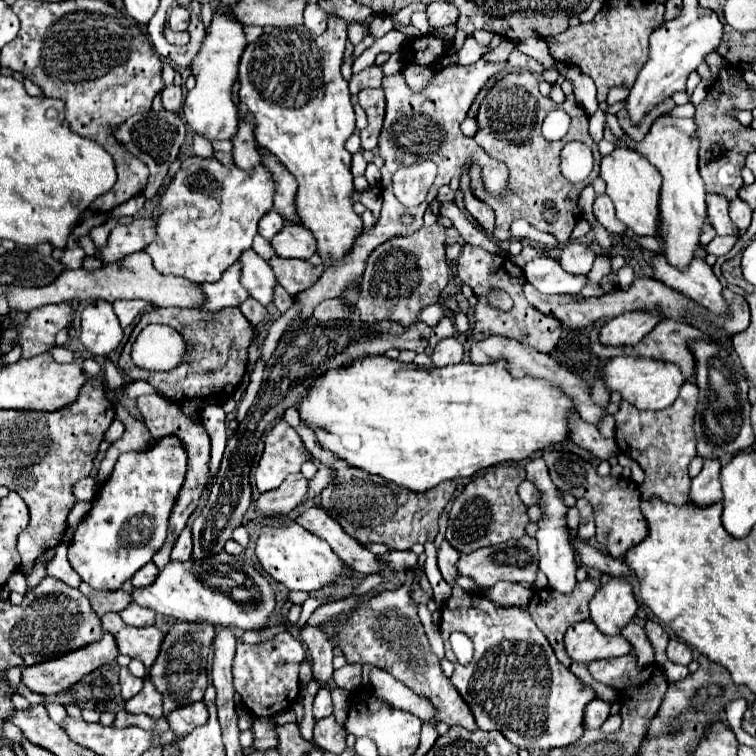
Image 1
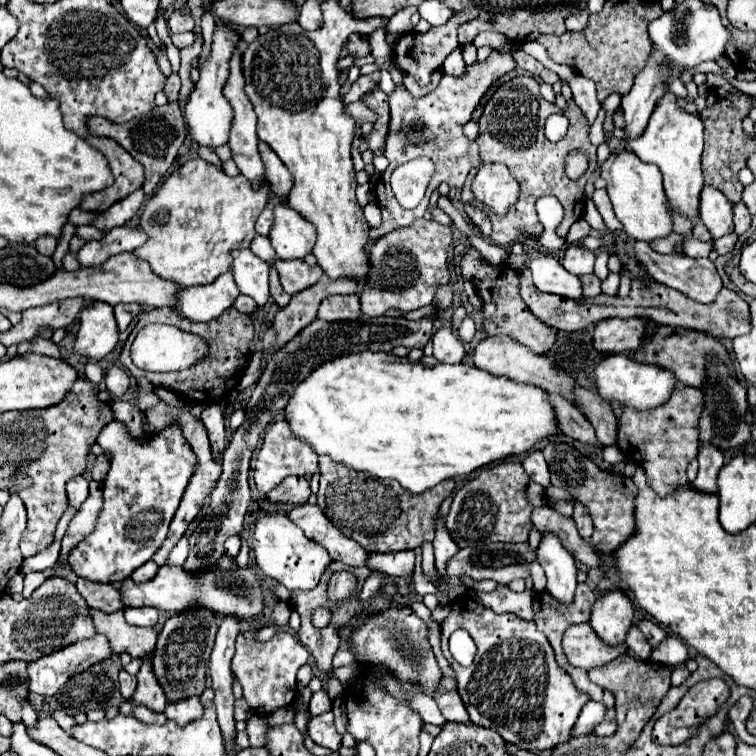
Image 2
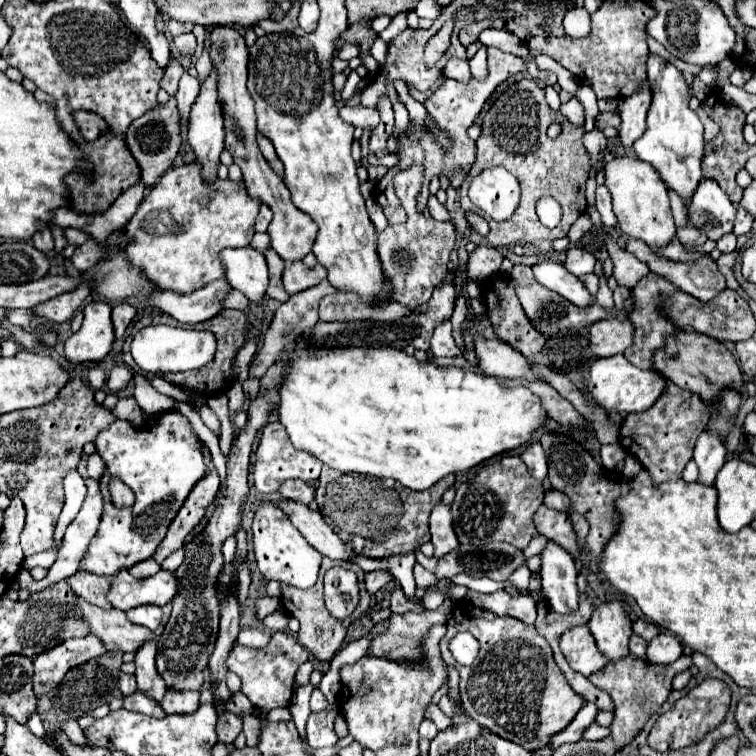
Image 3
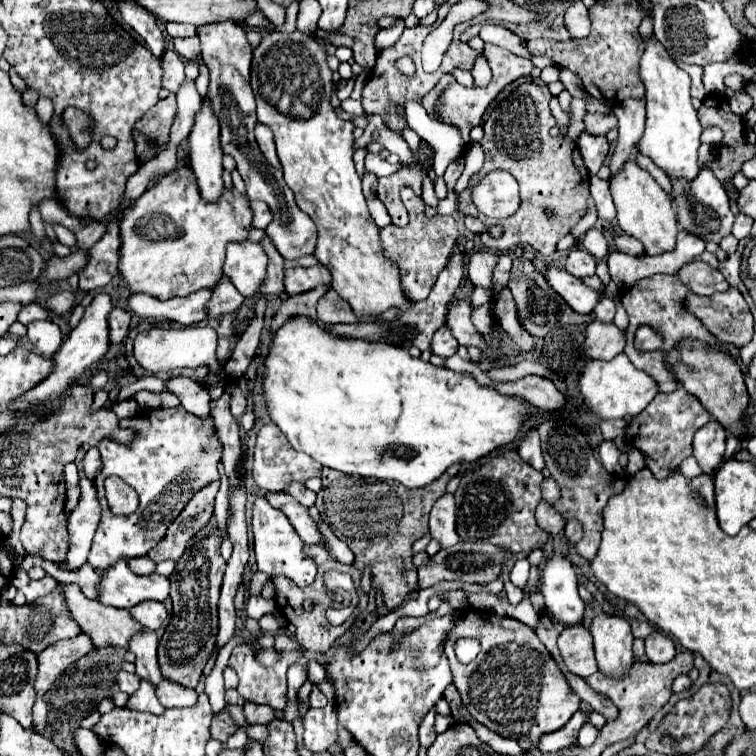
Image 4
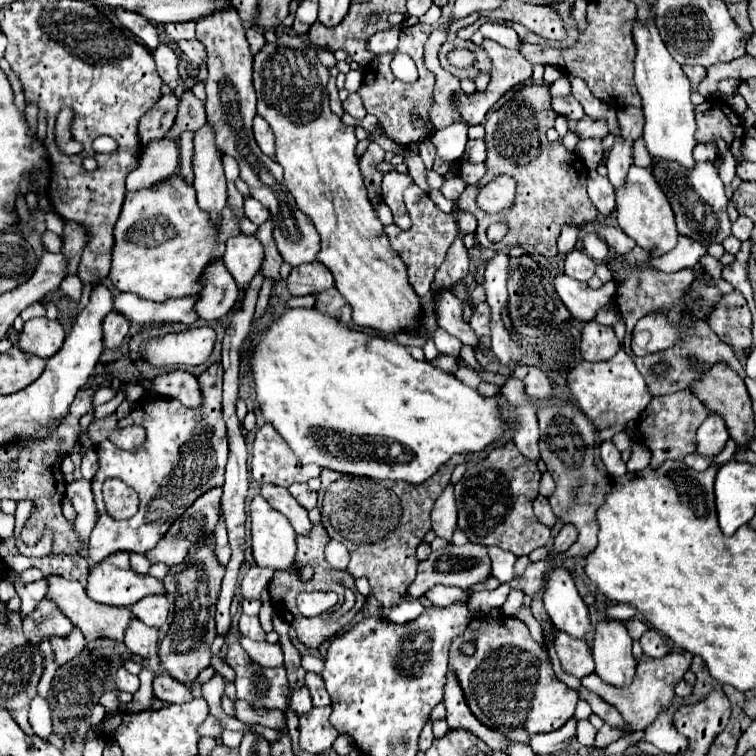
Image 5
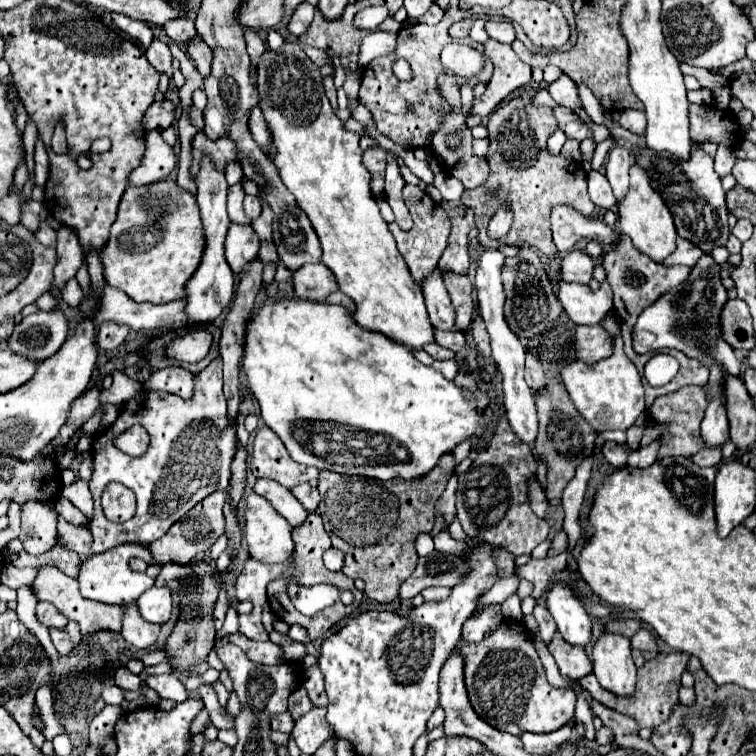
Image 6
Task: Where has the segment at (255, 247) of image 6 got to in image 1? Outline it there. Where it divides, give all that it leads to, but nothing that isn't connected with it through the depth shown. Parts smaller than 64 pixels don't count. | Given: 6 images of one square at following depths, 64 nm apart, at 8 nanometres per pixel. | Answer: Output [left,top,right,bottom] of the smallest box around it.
[240,250,278,306]

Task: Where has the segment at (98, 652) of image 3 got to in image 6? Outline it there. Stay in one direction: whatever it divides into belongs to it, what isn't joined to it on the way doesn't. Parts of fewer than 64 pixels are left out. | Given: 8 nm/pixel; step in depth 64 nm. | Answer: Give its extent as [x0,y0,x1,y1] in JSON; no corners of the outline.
[50,620,82,656]

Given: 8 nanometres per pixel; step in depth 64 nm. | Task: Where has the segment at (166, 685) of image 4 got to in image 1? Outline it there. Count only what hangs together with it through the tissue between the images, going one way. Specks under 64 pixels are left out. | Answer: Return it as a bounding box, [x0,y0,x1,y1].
[168,702,208,740]

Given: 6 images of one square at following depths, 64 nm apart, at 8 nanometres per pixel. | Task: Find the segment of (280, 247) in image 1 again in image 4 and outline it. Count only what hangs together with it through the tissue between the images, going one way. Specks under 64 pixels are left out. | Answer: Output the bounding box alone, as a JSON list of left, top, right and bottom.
[198,24,318,260]

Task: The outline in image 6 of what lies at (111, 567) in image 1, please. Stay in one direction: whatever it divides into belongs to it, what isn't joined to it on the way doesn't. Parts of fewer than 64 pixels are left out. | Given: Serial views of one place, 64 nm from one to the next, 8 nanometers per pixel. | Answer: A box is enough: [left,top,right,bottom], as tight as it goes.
[90,358,236,554]

